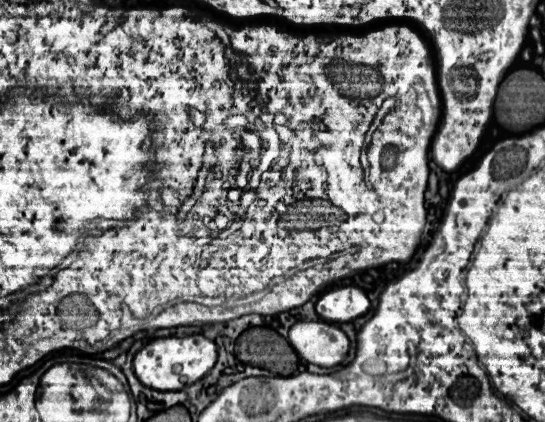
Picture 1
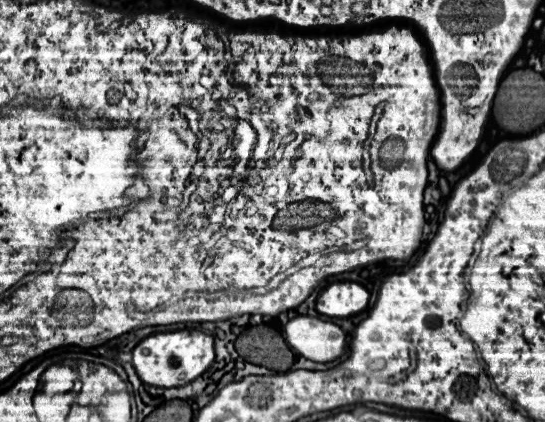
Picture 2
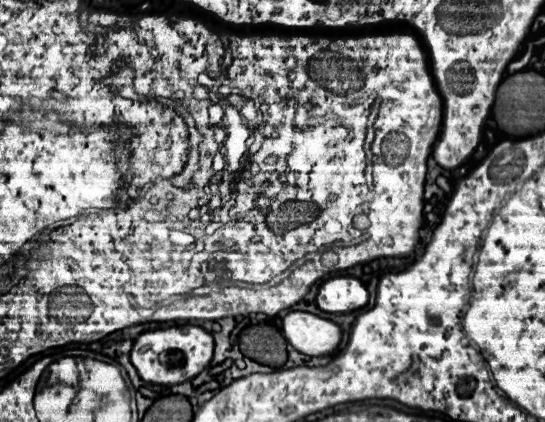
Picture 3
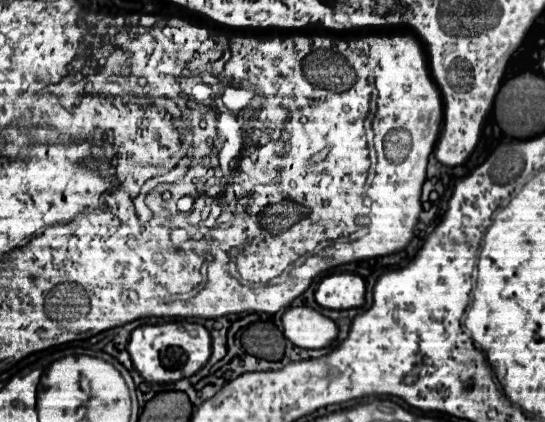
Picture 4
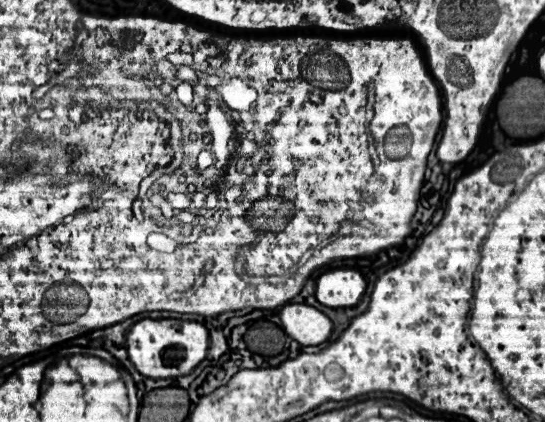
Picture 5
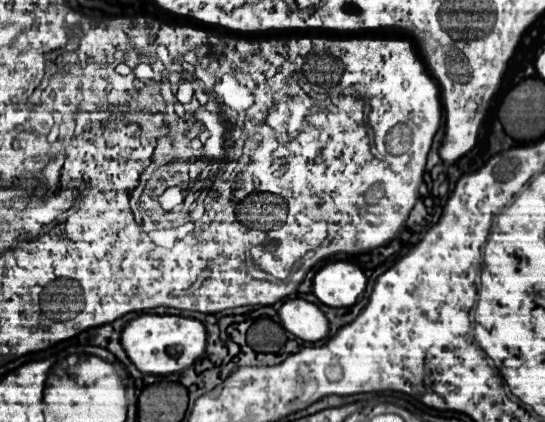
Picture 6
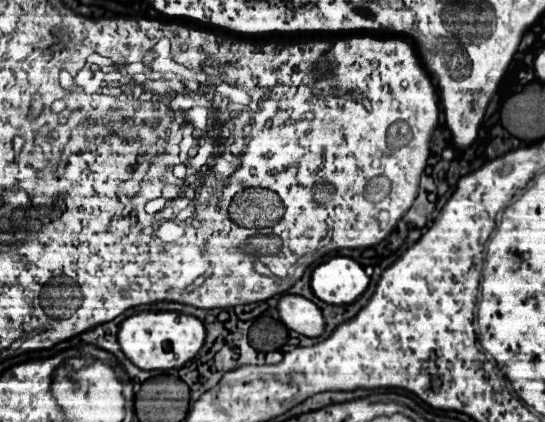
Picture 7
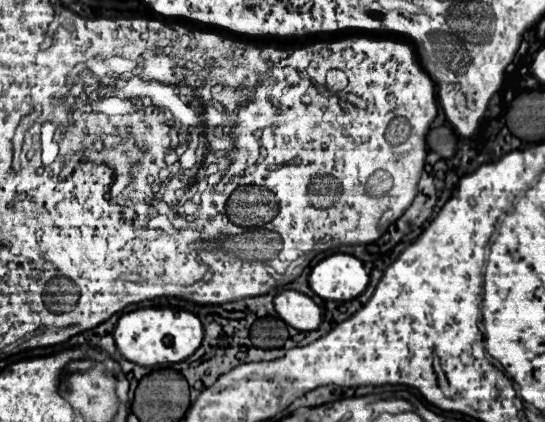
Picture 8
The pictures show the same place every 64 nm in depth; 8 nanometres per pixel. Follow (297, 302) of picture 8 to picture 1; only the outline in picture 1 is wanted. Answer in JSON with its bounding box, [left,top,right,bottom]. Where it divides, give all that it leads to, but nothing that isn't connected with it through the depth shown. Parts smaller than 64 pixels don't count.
[288,320,350,368]

